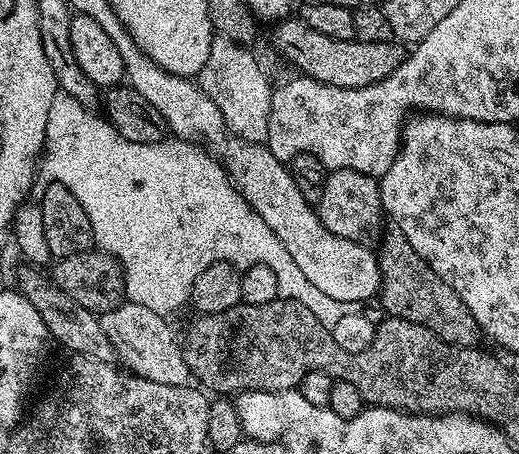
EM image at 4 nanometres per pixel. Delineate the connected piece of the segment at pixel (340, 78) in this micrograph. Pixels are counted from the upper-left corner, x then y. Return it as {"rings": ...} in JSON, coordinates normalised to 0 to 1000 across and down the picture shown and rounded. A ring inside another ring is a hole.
{"rings":[[[582,42],[539,44],[528,57],[530,108],[561,143],[570,143],[574,159],[588,170],[601,170],[642,192],[659,196],[694,196],[711,192],[734,174],[742,174],[775,139],[780,108],[771,93],[694,90],[649,86],[634,77],[618,77],[618,68],[603,68]]]}

